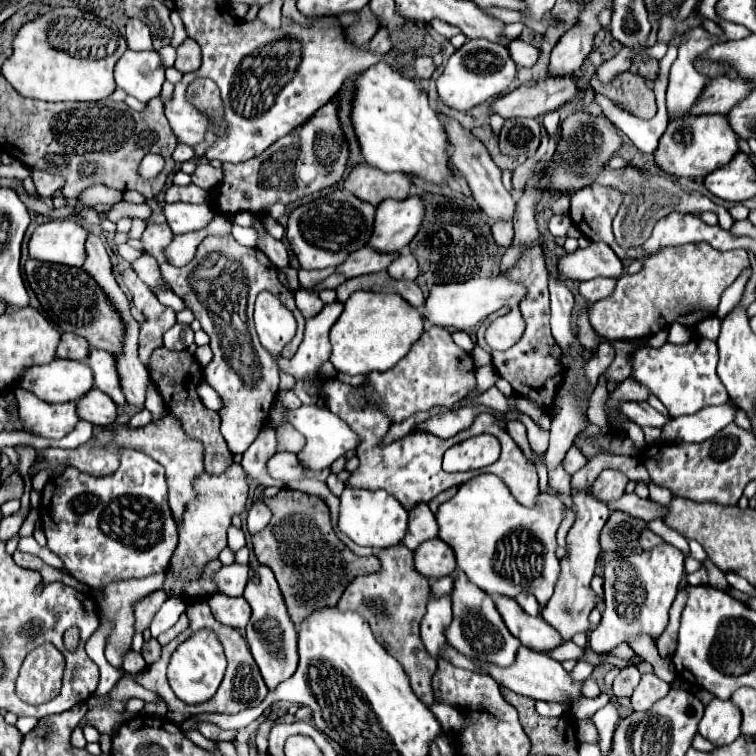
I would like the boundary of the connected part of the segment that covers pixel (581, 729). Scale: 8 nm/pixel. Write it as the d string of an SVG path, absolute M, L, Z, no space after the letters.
M589 719L577 721L577 737L579 741L585 741L585 743L599 743L599 733Z

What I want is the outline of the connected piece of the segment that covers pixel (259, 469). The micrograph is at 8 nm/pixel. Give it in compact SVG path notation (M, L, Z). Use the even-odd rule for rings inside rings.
M265 427L257 435L257 439L249 445L249 449L243 453L241 467L243 467L247 477L251 477L259 483L261 489L277 485L277 481L267 475L267 461L273 457L275 447L277 447L275 431L271 427Z

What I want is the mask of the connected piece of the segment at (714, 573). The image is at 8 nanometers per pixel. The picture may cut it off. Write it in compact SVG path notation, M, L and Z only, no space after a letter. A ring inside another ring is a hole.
M708 558L702 562L702 565L707 569L709 585L711 587L720 590L726 590L728 588L726 573L717 568Z

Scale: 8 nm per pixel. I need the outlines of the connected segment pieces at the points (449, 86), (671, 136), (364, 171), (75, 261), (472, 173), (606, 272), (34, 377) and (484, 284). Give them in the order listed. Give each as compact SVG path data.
M469 39L461 49L457 49L449 57L441 77L437 79L437 91L445 105L457 111L469 111L475 105L487 101L489 97L493 99L505 93L507 87L513 83L515 75L517 75L517 65L511 59L507 47L491 43L487 39Z
M691 115L691 117L683 117L679 121L669 123L667 131L659 139L659 147L655 149L653 157L655 157L655 165L659 169L663 169L667 175L673 175L673 177L705 177L711 171L727 165L737 151L739 151L737 149L737 137L735 137L735 131L731 129L731 125L727 125L725 115L699 115L699 117Z
M355 165L347 179L343 181L343 187L361 197L363 201L369 201L377 205L379 201L393 197L393 199L405 199L411 189L411 175L407 173L385 173L381 169L375 169L371 165Z
M47 221L33 231L29 241L29 257L37 261L81 267L85 261L87 235L89 231L77 221Z
M443 117L443 123L445 123L445 133L447 133L447 139L453 147L453 165L461 171L461 175L467 179L471 191L473 191L473 197L475 201L479 203L479 207L487 213L487 217L491 217L493 221L499 221L499 219L513 219L515 215L515 201L511 197L511 193L503 187L501 183L501 169L493 163L491 155L487 153L485 145L473 137L457 119L451 119L451 117Z
M599 241L559 257L557 271L571 281L589 281L595 277L621 277L623 265L611 247Z
M53 359L47 365L33 365L17 379L17 387L31 391L47 403L77 401L93 389L89 365L71 359Z
M503 275L497 277L475 277L465 283L447 283L447 285L435 285L429 295L425 297L423 307L423 319L429 325L439 327L453 327L457 331L469 331L471 327L479 325L487 315L501 309L503 305L517 307L517 303L523 299L523 285L517 281L509 281Z

